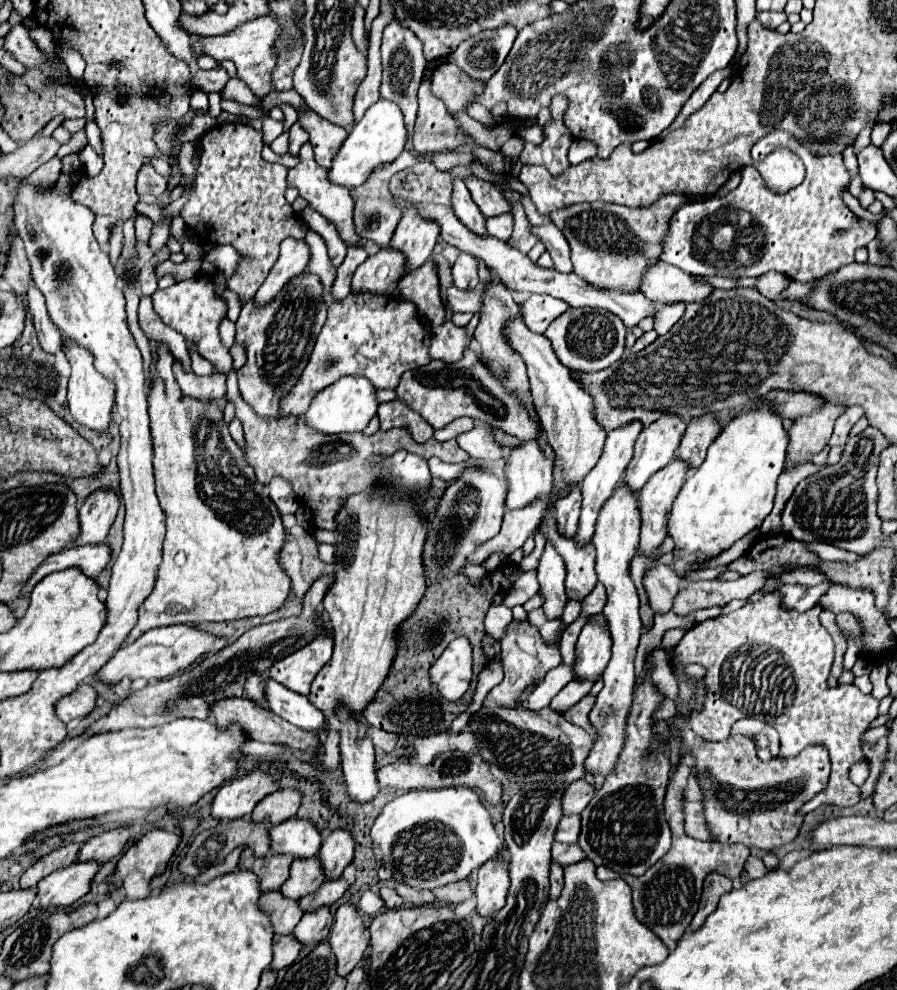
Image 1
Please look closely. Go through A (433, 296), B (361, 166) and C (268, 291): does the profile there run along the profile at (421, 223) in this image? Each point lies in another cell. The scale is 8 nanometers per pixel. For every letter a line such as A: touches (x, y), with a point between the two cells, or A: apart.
A: touches (419, 267)
B: apart
C: apart

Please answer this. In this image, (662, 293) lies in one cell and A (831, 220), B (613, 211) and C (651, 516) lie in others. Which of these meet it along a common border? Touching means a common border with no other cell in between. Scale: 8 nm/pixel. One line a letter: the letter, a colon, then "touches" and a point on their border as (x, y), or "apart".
A: touches (678, 268)
B: touches (644, 272)
C: apart

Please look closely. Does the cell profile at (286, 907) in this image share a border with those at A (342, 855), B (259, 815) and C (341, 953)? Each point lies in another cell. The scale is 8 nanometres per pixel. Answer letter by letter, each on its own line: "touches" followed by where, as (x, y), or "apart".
A: apart
B: apart
C: apart

